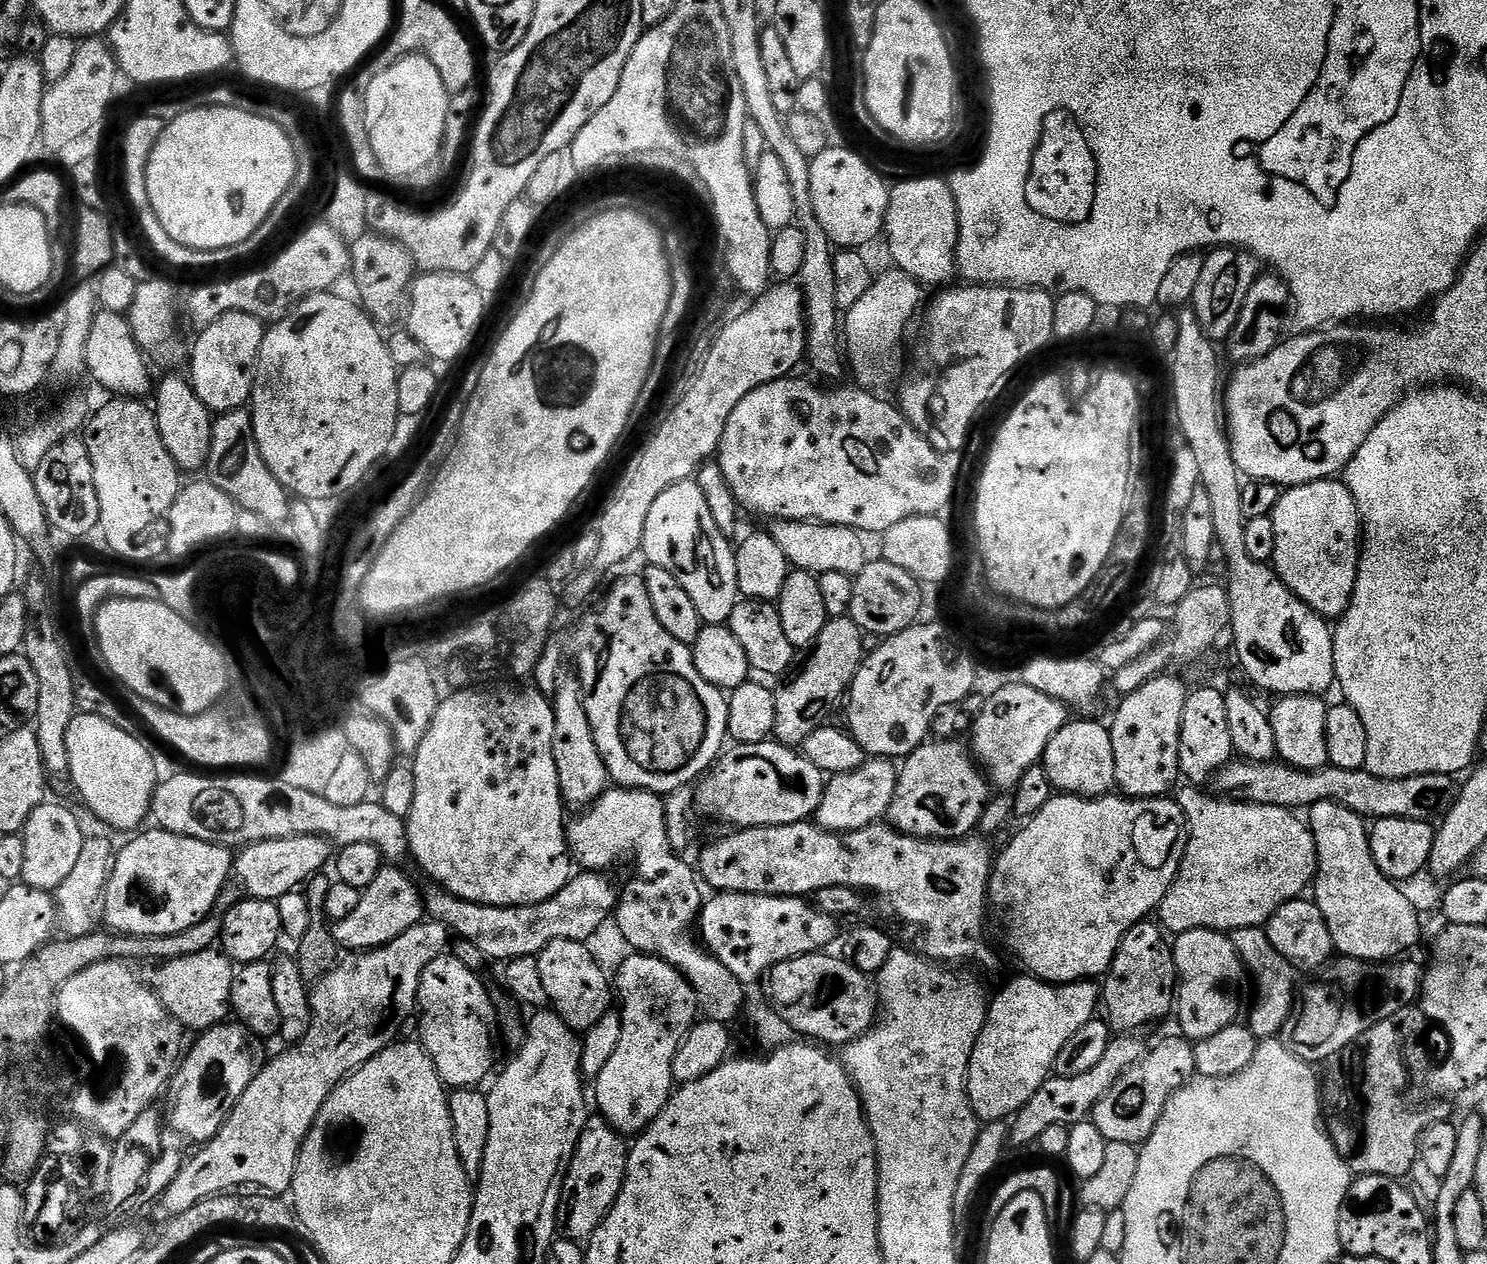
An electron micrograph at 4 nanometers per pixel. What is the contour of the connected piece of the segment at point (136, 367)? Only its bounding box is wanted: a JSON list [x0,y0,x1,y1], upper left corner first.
[86,311,154,398]

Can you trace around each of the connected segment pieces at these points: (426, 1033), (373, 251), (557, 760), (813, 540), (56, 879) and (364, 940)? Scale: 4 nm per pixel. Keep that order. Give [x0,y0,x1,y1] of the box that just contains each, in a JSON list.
[[419,954,494,1089],[350,234,414,325],[552,679,610,809],[770,520,868,578],[20,802,86,893],[330,866,425,953]]

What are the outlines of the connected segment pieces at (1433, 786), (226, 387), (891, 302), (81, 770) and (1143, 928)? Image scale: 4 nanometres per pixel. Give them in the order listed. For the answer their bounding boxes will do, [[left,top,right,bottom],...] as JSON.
[[1210,762,1458,822],[190,312,265,412],[842,270,925,390],[66,714,158,834],[1102,922,1178,1033]]

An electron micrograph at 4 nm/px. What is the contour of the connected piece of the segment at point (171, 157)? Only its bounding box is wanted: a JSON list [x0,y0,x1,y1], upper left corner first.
[144,106,295,252]

